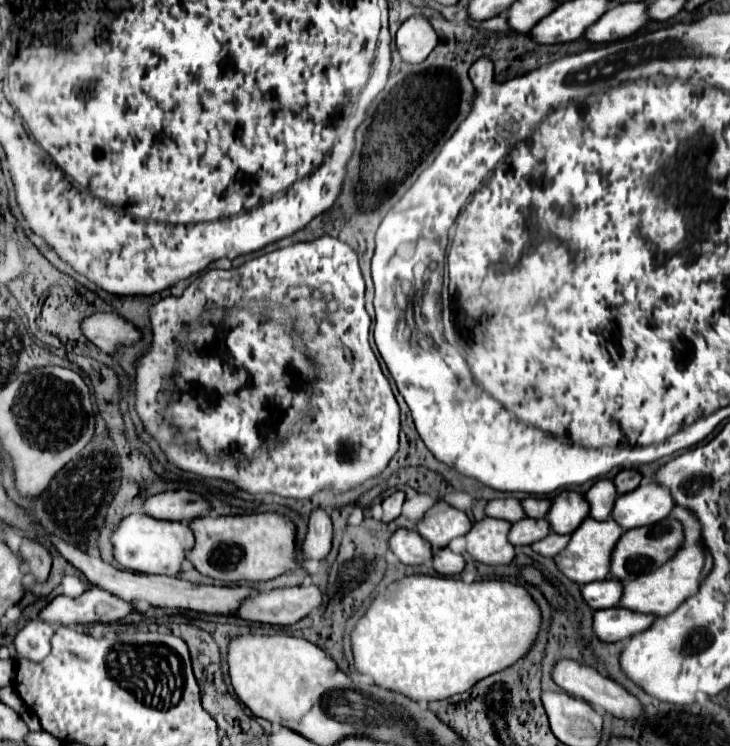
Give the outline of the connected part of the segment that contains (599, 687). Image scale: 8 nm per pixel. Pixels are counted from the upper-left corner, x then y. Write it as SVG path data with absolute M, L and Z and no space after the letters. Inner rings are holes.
M562 658L552 668L552 680L562 690L566 690L568 694L572 694L576 698L582 698L588 704L598 706L598 708L602 708L602 710L618 716L618 718L636 718L642 712L642 706L640 706L640 702L634 696L630 696L620 684L616 684L614 680L610 680L608 676L602 676L596 668L592 668L588 664L582 664L582 662L570 660L570 658Z

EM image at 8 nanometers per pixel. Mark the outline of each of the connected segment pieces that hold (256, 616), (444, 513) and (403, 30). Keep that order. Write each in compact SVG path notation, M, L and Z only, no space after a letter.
M314 584L270 590L248 598L236 612L244 620L290 626L322 604L322 590Z
M436 502L418 522L416 530L434 548L444 548L452 538L464 536L470 526L472 524L462 510L456 510L446 502Z
M424 16L408 18L396 32L396 50L408 64L420 64L438 44L438 36Z

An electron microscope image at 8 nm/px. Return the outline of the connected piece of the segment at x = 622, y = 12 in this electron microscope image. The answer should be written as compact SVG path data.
M614 4L610 10L606 10L586 32L584 40L592 44L606 44L616 42L632 36L648 22L646 16L646 4Z

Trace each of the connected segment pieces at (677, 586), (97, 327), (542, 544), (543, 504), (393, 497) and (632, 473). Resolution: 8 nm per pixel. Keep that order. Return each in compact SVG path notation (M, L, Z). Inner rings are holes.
M674 508L670 512L674 520L678 520L684 528L684 542L678 548L678 552L660 568L656 568L650 574L638 576L636 580L628 580L628 584L622 584L622 598L618 602L620 608L640 612L640 614L654 614L654 616L666 616L678 608L680 602L684 602L692 592L698 590L700 580L710 572L712 568L712 556L706 552L700 540L700 524L698 520L684 508Z
M92 314L80 322L80 330L106 354L114 352L120 344L132 346L140 340L140 332L118 314Z
M550 532L546 538L534 542L534 544L532 544L532 550L534 550L536 554L540 554L540 556L550 556L550 558L552 558L552 556L556 556L560 550L566 548L568 540L570 540L568 534L566 534L566 536L560 536L560 534Z
M530 496L530 498L524 498L520 504L528 518L544 518L550 506L550 498L532 498Z
M394 492L388 498L384 498L382 502L382 522L392 522L394 518L400 516L402 512L402 504L404 504L404 492Z
M620 470L620 474L614 478L614 486L618 490L618 494L626 494L626 492L632 492L634 488L640 486L640 472L636 470Z

